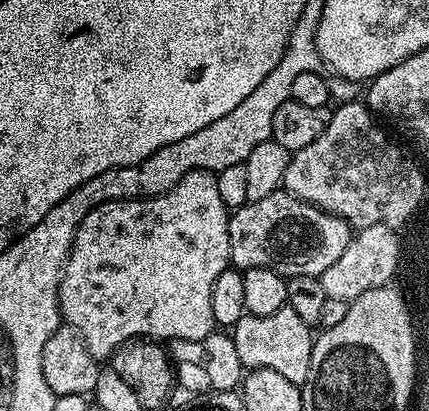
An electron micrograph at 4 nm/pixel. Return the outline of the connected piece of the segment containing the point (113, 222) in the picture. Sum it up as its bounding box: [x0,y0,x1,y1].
[58,171,231,361]

